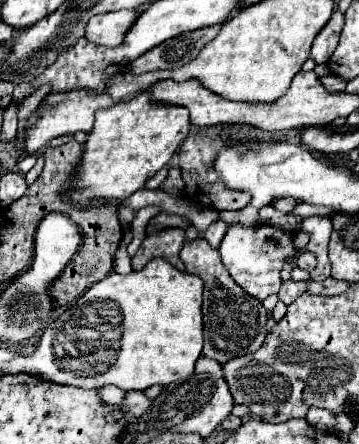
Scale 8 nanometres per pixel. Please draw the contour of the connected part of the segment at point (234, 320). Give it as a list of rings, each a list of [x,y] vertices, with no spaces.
[[[204,238],[184,242],[180,250],[180,260],[190,274],[196,274],[204,280],[204,356],[218,360],[220,364],[256,352],[266,338],[266,320],[268,314],[260,300],[246,294],[224,268],[218,250],[210,248]]]

